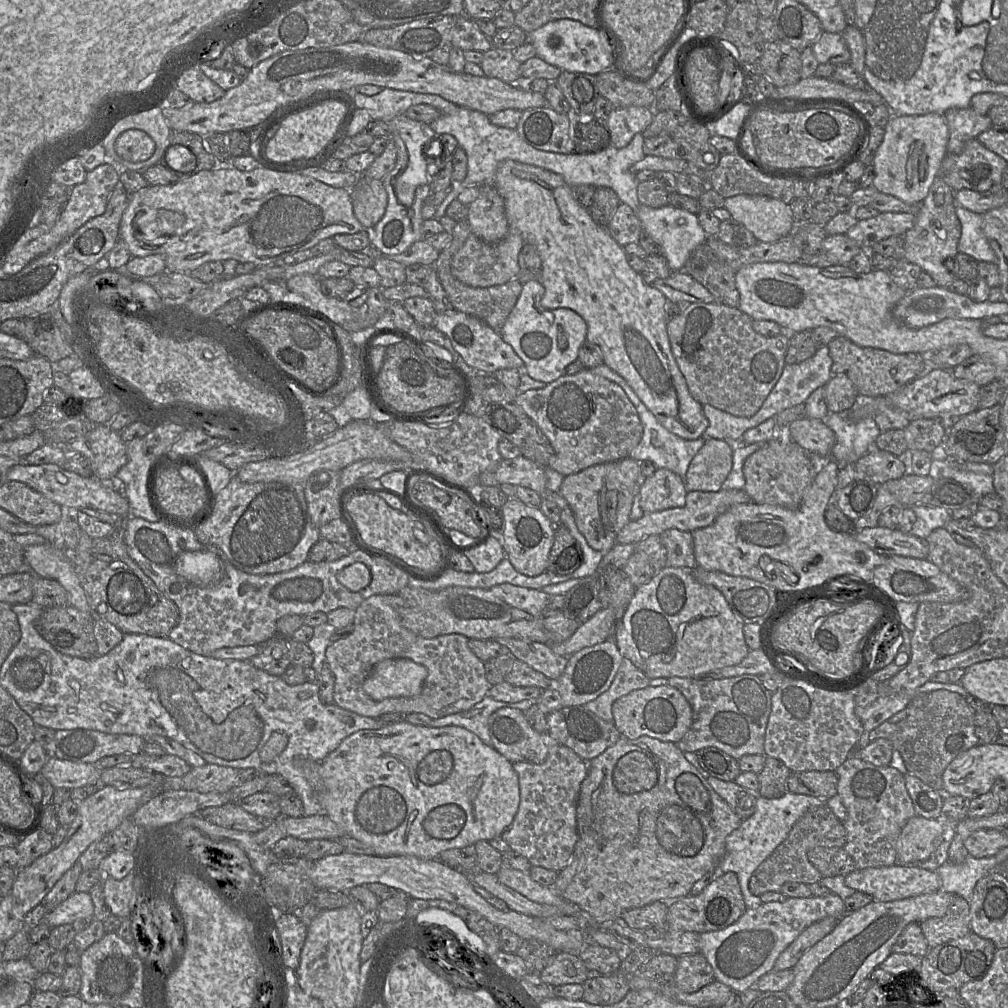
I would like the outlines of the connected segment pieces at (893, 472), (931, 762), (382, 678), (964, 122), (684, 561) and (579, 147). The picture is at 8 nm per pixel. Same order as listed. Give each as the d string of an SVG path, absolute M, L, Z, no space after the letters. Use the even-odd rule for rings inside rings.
M876 447L854 463L839 468L837 489L842 489L858 480L883 484L899 479L907 473L907 459L879 450Z
M948 690L917 694L902 711L865 734L865 741L888 739L903 758L908 773L943 793L943 773L962 752L980 744L975 734L973 710L966 699Z
M407 658L378 662L363 683L363 690L373 700L413 697L422 691L427 669Z
M971 107L950 108L943 116L949 128L948 154L959 154L967 141L992 127L988 114L978 114Z
M669 529L660 534L666 549L666 566L692 570L697 567L691 532Z
M594 116L572 118L571 139L578 154L597 153L611 144L606 120Z

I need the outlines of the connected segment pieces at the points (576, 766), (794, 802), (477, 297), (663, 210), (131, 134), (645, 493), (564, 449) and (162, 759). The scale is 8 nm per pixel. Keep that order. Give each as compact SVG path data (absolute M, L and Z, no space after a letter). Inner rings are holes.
M557 745L541 764L527 762L512 763L519 779L520 805L518 812L501 837L510 848L525 857L532 866L540 866L560 872L570 862L578 841L576 809L581 785L588 773L588 762L572 749Z
M789 791L780 798L765 798L758 795L755 812L727 837L725 855L717 870L719 873L733 872L737 875L747 909L755 909L763 903L760 896L753 895L749 890L753 872L787 838L794 824L807 810L826 805L826 801Z
M467 221L456 223L453 230L453 238L450 244L440 252L434 264L438 279L447 294L453 308L457 311L474 316L487 323L496 333L501 335L503 326L513 310L522 291L522 283L514 278L504 284L485 288L471 287L457 280L451 273L451 262L453 256L463 246L466 239L472 234Z
M640 204L637 217L641 223L642 230L660 246L661 254L666 258L672 272L682 271L691 253L708 238L707 233L699 223L697 214L675 208L672 205L652 208Z
M129 129L121 133L114 144L117 155L128 162L148 160L155 151L153 139L144 131Z
M658 468L640 486L640 507L644 513L684 507L687 493L679 475L666 468Z
M584 369L574 375L560 376L544 388L519 393L515 403L537 424L548 438L554 453L549 461L551 469L564 477L580 472L590 466L614 462L630 457L632 450L640 443L643 427L636 408L616 383Z
M143 752L133 756L132 766L160 773L171 781L171 785L180 780L192 768L186 761L175 755L165 754L153 757Z

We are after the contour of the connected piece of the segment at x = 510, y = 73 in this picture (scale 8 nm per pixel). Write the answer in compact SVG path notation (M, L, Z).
M494 47L483 53L480 64L486 77L497 78L506 83L516 81L521 77L520 65L513 51Z

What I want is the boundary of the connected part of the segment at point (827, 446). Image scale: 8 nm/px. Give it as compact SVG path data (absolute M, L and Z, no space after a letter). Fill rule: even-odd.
M820 419L796 420L790 424L789 433L811 456L829 457L836 442L834 432Z

